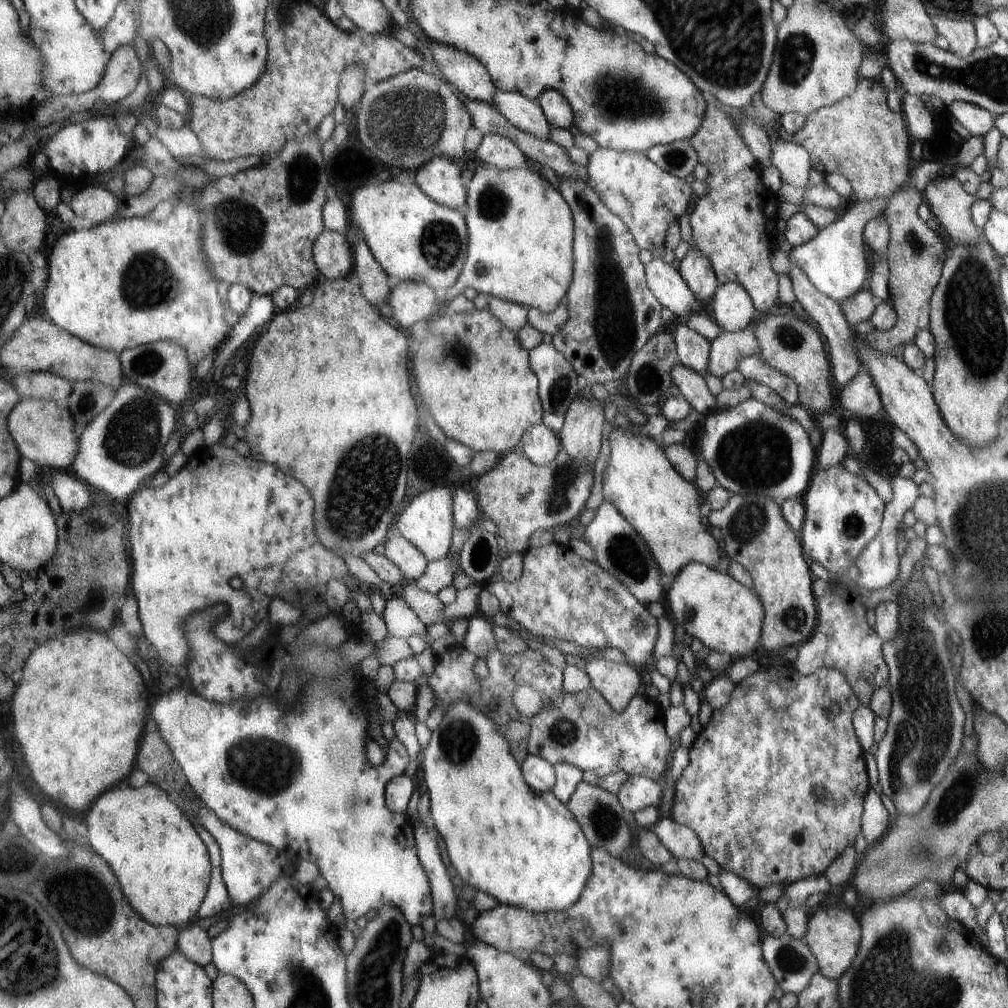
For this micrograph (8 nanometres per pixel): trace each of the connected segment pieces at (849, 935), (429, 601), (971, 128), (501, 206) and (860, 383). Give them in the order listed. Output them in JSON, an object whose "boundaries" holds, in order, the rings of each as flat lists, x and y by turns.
{"boundaries":[[[830,906,830,908,816,909,810,911,807,931,803,941,810,947,816,957,816,964,819,972,826,978,836,981,848,970,852,964,852,959,858,952,859,940,861,939,861,928,856,916,840,906]],[[410,582,405,587,404,597,427,626,436,622,444,623,444,610,447,606,437,594,422,590,418,584]],[[954,101,945,111,954,116,972,137,984,137,995,126,996,118,972,103]],[[483,164,477,168,469,188,465,212,469,222,470,250,462,284,528,308,551,313,566,302,577,266,577,222,566,197,534,168,501,169]],[[862,369,843,388,840,400,842,408,858,420,878,414,883,407,881,396,868,369]]]}

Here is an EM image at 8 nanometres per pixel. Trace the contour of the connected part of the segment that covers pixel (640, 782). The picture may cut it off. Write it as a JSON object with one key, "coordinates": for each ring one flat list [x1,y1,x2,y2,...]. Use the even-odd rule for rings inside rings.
{"coordinates":[[634,775,628,779,618,796,625,808,637,813,652,807,662,807,665,787,666,784,657,783,651,778]]}

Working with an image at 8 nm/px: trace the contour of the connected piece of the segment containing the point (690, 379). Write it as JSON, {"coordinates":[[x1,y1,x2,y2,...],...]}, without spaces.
{"coordinates":[[681,363,674,367,673,377,676,389,683,391,696,412,708,414,710,410,716,409,716,396,708,390,704,374]]}

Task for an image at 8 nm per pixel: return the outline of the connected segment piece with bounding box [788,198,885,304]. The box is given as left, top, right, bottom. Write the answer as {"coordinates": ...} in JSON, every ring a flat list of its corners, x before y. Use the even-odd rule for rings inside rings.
{"coordinates":[[883,198,860,201,835,223,825,229,819,229,819,233,812,240,792,247,788,253,789,260,797,263,809,281,830,300,839,304,850,299,862,288,862,284,868,278,868,262,863,241,864,225,871,218,878,217,884,207]]}

